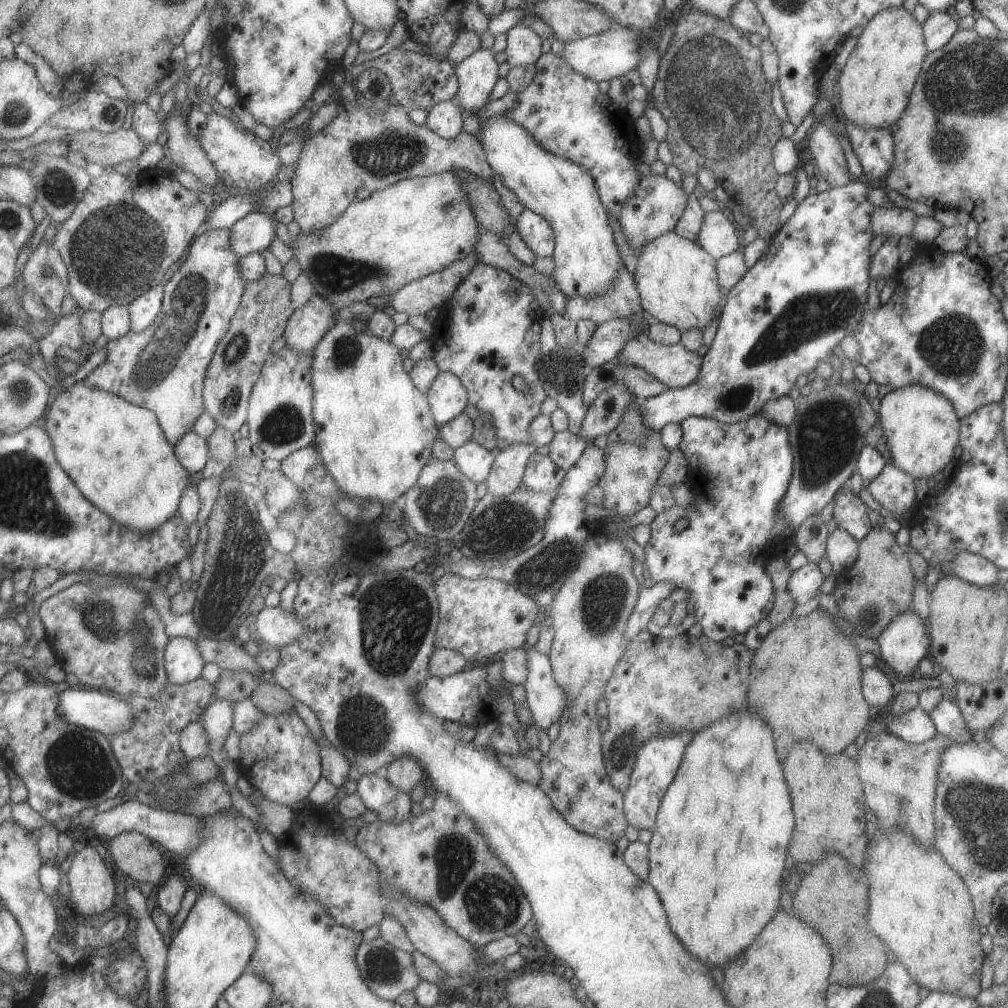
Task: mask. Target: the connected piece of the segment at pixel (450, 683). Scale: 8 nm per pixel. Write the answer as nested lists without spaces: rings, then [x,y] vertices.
[[[473,666],[446,677],[429,676],[416,689],[416,703],[441,720],[454,720],[462,725],[479,727],[495,721],[498,715],[496,702],[485,681],[486,668],[487,666]]]

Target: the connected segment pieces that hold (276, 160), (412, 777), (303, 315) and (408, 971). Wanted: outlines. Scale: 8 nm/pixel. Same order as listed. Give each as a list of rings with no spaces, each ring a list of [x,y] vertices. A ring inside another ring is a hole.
[[[214,112],[207,116],[206,127],[198,139],[215,163],[223,183],[247,190],[252,196],[270,185],[283,168],[283,162],[271,148],[269,140],[259,138],[253,130],[243,127],[237,120],[229,120]]]
[[[402,756],[392,760],[383,770],[383,775],[389,784],[397,790],[409,794],[420,782],[423,774],[414,758]]]
[[[314,293],[309,302],[291,316],[284,334],[285,346],[298,353],[311,355],[319,339],[336,322],[332,314],[334,310],[326,299]]]
[[[380,936],[372,941],[361,941],[357,947],[355,962],[365,984],[379,997],[386,1001],[395,1001],[405,991],[411,991],[419,984],[419,976],[413,967],[410,953],[393,948]]]

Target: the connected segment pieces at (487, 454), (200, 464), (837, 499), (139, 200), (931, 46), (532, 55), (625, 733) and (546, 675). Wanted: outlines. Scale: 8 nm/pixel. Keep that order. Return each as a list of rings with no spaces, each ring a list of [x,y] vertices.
[[[469,440],[453,449],[451,460],[469,480],[477,485],[488,477],[489,469],[494,461],[494,454],[495,451],[487,450],[475,441]]]
[[[188,432],[174,447],[181,464],[190,473],[201,472],[207,466],[210,458],[208,439],[197,432]]]
[[[841,486],[832,498],[832,520],[840,528],[860,541],[871,529],[867,507],[849,486]]]
[[[104,169],[100,175],[92,177],[91,186],[87,189],[84,199],[79,203],[79,206],[77,206],[75,212],[73,212],[71,218],[57,227],[57,232],[52,241],[52,244],[61,252],[63,260],[68,266],[68,275],[70,278],[69,294],[84,311],[99,311],[104,313],[109,307],[115,305],[128,306],[143,293],[158,287],[159,284],[165,280],[167,270],[169,270],[185,252],[188,252],[190,249],[189,246],[192,245],[191,242],[197,238],[197,234],[201,234],[199,228],[205,226],[205,222],[208,222],[211,217],[211,211],[211,208],[207,208],[207,206],[199,200],[199,192],[188,190],[177,178],[173,177],[173,175],[161,174],[158,179],[148,181],[140,179],[131,180],[127,176],[127,172]]]
[[[931,13],[921,24],[926,52],[941,48],[955,34],[959,22],[955,22],[949,14]]]
[[[516,24],[506,31],[506,62],[511,67],[534,65],[541,56],[541,39],[529,27]]]
[[[687,632],[671,638],[652,637],[645,642],[629,640],[626,651],[606,682],[603,696],[608,708],[608,728],[601,735],[600,747],[605,772],[613,788],[621,794],[627,790],[635,753],[646,738],[671,729],[701,732],[730,713],[745,711],[752,654],[743,643],[724,646],[705,638],[703,634],[697,637]]]
[[[525,647],[525,650],[529,669],[526,681],[522,684],[526,690],[525,706],[530,710],[530,719],[533,726],[537,730],[547,730],[549,725],[558,722],[558,718],[561,716],[564,709],[564,692],[553,680],[548,656],[538,653],[533,647]]]

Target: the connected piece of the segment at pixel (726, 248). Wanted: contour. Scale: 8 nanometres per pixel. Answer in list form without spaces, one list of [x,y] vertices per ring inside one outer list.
[[[723,208],[703,213],[700,231],[695,242],[714,259],[742,247],[741,237]]]

